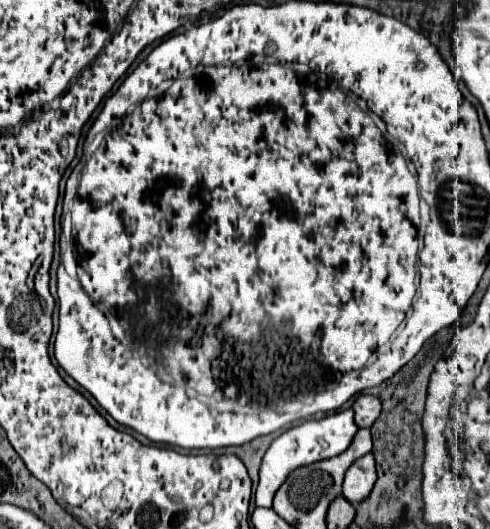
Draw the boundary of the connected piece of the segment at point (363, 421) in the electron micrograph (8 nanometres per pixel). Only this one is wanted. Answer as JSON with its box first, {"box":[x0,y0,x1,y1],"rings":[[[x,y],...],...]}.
{"box":[352,395,382,427],"rings":[[[360,395],[360,397],[354,401],[352,409],[354,409],[354,421],[356,421],[356,425],[358,425],[358,427],[370,427],[370,425],[376,421],[376,417],[380,415],[382,405],[380,405],[378,397]]]}

